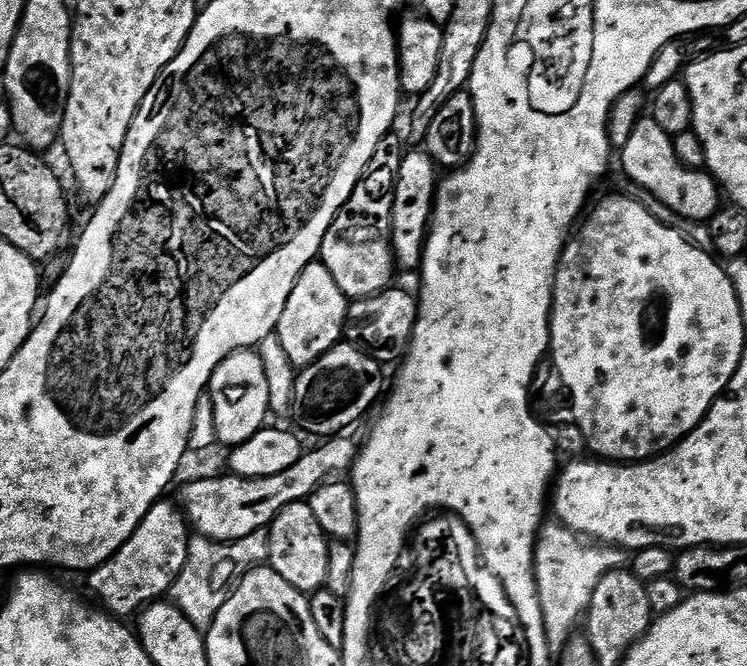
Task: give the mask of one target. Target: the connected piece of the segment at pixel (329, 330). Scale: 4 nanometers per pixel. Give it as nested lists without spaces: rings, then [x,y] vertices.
[[[313,262],[302,270],[294,290],[290,290],[290,302],[286,302],[286,310],[282,310],[282,318],[275,331],[296,370],[317,364],[334,345],[341,343],[346,332],[349,303],[348,297],[338,290],[334,274],[330,274],[324,264]]]

